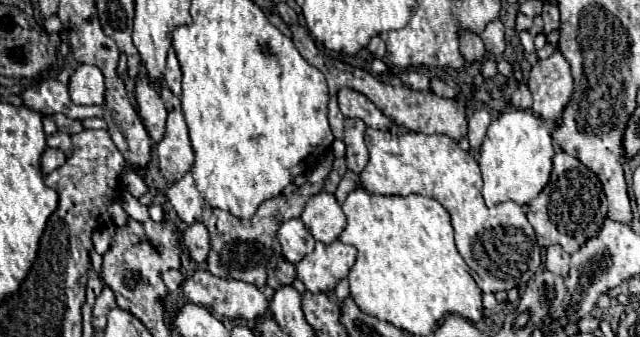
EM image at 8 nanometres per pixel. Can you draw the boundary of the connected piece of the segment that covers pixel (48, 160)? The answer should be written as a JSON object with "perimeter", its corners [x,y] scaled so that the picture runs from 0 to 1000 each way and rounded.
{"perimeter":[[[73,436],[70,442],[70,454],[64,466],[64,501],[67,501],[67,513],[86,507],[98,484],[102,484],[102,454],[95,442],[83,442],[83,436]]]}

